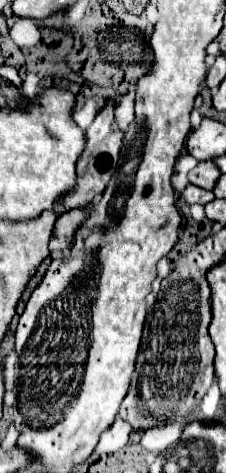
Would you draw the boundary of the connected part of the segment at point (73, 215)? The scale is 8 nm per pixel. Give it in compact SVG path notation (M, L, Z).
M77 208L77 210L69 210L65 212L57 224L55 224L55 236L73 236L77 226L81 224L83 218L87 218L87 210L85 208Z

